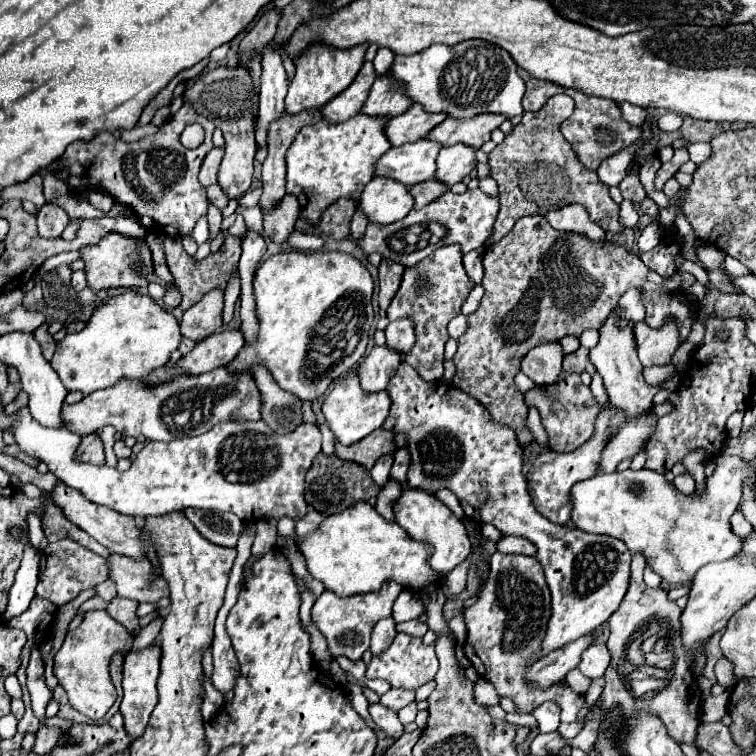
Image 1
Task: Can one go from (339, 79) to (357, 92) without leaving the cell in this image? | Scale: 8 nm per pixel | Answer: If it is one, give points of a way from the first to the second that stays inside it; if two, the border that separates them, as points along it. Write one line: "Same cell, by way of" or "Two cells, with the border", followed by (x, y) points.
Two cells, with the border (320, 109), (323, 109), (325, 104), (331, 102), (335, 96), (338, 96), (353, 83), (359, 70), (363, 67), (364, 61)

